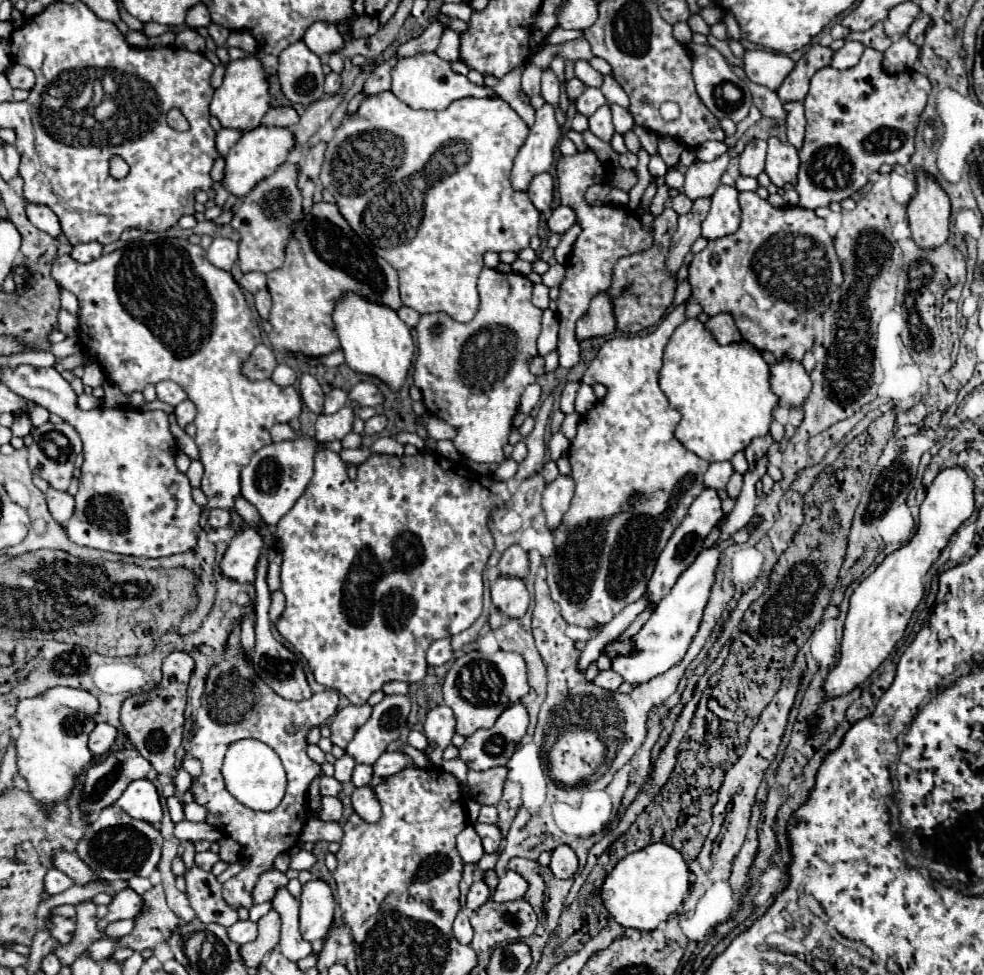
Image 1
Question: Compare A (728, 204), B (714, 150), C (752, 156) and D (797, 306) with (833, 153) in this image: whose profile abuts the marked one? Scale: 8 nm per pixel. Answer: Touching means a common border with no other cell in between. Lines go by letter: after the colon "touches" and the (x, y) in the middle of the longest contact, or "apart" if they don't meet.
A: apart
B: apart
C: apart
D: touches (806, 208)

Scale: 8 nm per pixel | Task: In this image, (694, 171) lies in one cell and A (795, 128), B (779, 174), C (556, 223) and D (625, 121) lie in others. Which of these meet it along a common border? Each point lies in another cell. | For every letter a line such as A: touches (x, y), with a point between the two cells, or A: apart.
A: apart
B: apart
C: apart
D: apart

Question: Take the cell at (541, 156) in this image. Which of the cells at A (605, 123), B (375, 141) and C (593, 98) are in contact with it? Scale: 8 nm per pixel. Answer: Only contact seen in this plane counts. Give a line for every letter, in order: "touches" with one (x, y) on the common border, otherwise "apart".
A: apart
B: touches (512, 166)
C: apart

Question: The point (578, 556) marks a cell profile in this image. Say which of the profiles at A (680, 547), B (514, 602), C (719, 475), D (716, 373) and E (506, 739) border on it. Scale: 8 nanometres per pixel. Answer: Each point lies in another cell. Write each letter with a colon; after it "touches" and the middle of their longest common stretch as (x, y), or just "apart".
A: touches (668, 540)
B: apart
C: touches (704, 474)
D: touches (669, 403)
E: apart

